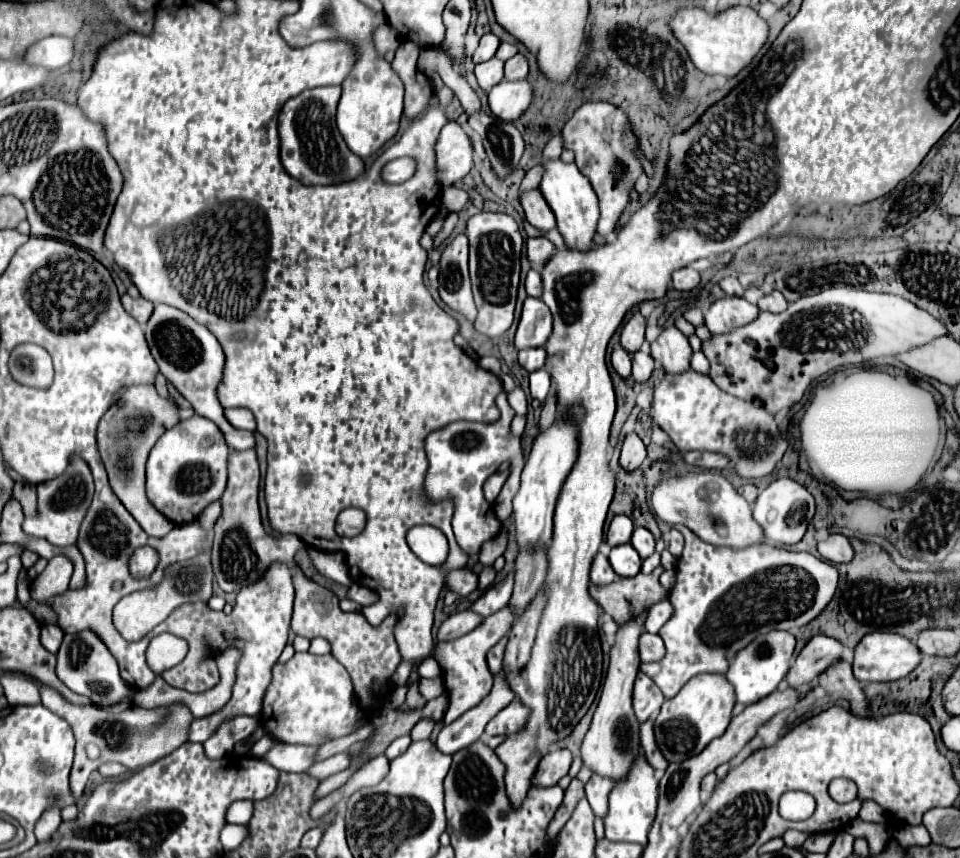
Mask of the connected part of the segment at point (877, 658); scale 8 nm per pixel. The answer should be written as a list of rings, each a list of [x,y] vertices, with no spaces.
[[[871,633],[865,635],[857,647],[855,647],[855,659],[853,659],[853,675],[857,681],[895,681],[901,677],[907,677],[917,663],[921,661],[921,651],[911,643],[911,639],[905,639],[897,633]]]

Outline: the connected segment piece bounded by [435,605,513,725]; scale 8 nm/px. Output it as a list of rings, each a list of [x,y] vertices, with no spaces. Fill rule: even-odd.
[[[511,605],[503,607],[503,611],[497,611],[495,615],[489,615],[487,619],[483,619],[483,623],[473,629],[471,633],[455,639],[455,641],[445,641],[445,643],[437,643],[437,663],[441,665],[441,673],[443,673],[443,681],[445,681],[445,689],[449,695],[449,709],[445,713],[443,723],[449,725],[453,723],[457,717],[461,717],[465,711],[469,711],[471,707],[479,705],[487,693],[493,687],[493,675],[487,669],[487,661],[485,655],[487,651],[499,641],[503,639],[503,635],[509,633],[511,629]]]

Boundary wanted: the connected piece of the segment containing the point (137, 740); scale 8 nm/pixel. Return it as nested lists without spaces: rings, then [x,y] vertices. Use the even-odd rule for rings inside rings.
[[[41,685],[41,699],[43,705],[49,707],[49,711],[55,711],[55,715],[63,717],[73,733],[75,733],[75,761],[73,761],[73,769],[71,769],[71,791],[75,793],[75,797],[81,797],[85,783],[89,779],[91,773],[85,773],[85,745],[93,743],[87,747],[87,755],[91,759],[95,759],[95,767],[99,767],[99,773],[103,777],[119,777],[123,773],[127,773],[127,767],[131,771],[141,769],[145,765],[155,763],[157,759],[169,755],[171,751],[175,751],[177,747],[181,747],[187,741],[187,723],[193,721],[193,713],[189,711],[189,707],[185,703],[173,703],[173,705],[163,705],[163,707],[155,707],[155,709],[141,709],[137,705],[133,705],[131,709],[123,711],[123,713],[107,713],[101,709],[91,709],[91,707],[81,707],[81,705],[67,705],[67,701],[57,695],[53,689],[49,691],[47,687]],[[99,749],[101,755],[99,755]],[[107,761],[117,761],[117,763],[107,763]]]

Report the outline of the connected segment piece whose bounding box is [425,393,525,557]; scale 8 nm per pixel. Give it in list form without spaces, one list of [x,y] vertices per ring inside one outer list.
[[[505,393],[497,397],[497,407],[501,417],[495,423],[471,423],[471,421],[455,421],[445,425],[443,429],[433,431],[427,441],[427,459],[429,471],[425,479],[425,489],[433,499],[453,497],[455,499],[455,515],[453,515],[453,531],[459,547],[471,557],[477,555],[481,545],[493,539],[501,521],[497,519],[493,505],[489,505],[483,497],[483,483],[489,475],[493,475],[503,463],[511,463],[511,467],[521,469],[525,459],[521,451],[521,439],[511,435],[511,421],[515,411],[507,403]]]

